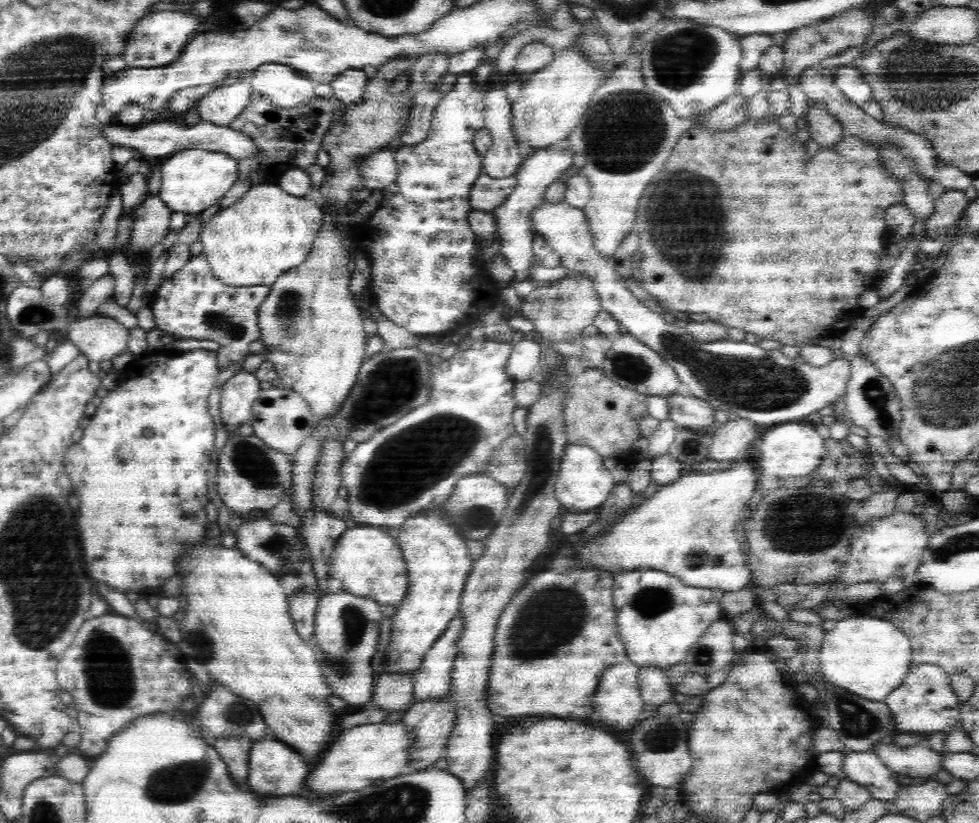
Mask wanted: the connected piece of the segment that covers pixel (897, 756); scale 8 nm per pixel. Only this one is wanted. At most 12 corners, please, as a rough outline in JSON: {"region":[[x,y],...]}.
{"region":[[924,743],[880,744],[873,751],[890,769],[930,779],[943,769],[943,753]]}

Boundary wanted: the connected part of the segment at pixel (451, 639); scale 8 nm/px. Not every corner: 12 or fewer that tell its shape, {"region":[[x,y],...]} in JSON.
{"region":[[456,615],[413,674],[413,700],[451,686],[464,617]]}

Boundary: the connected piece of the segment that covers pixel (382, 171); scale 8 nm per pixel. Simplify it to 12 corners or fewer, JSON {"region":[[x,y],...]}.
{"region":[[394,151],[366,156],[358,167],[369,190],[398,176]]}

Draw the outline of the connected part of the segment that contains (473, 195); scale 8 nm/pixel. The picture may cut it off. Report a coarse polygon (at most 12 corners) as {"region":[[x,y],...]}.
{"region":[[481,174],[470,190],[474,210],[491,211],[514,192],[517,176]]}

